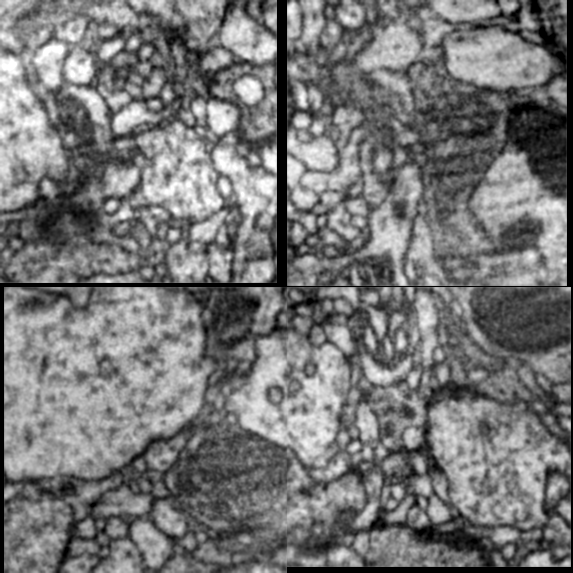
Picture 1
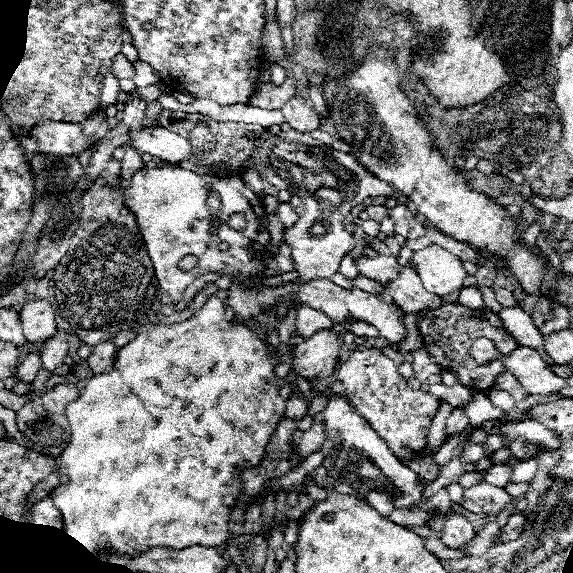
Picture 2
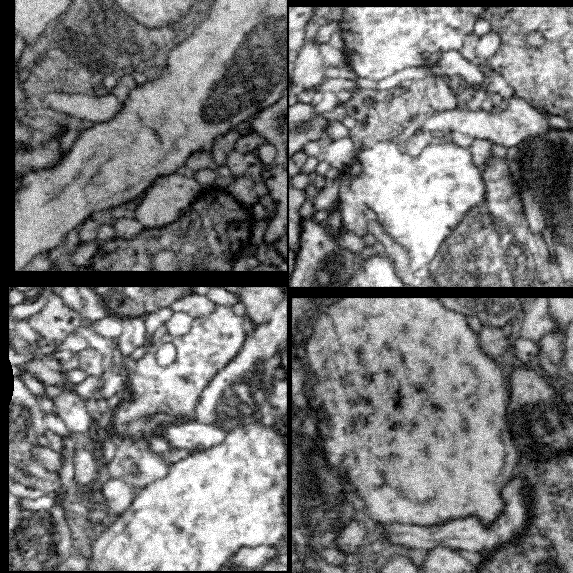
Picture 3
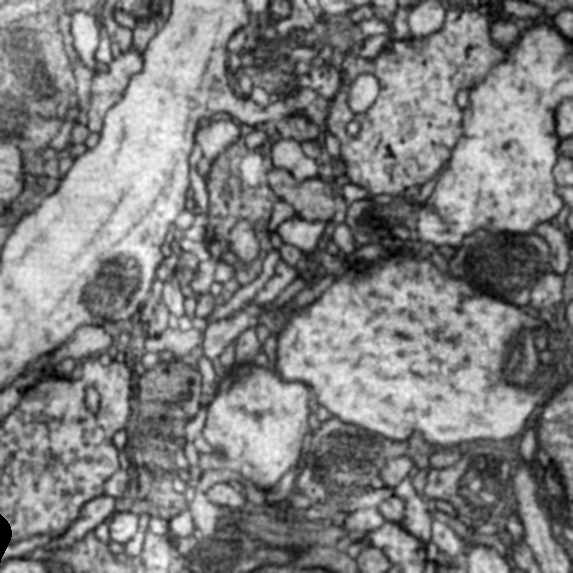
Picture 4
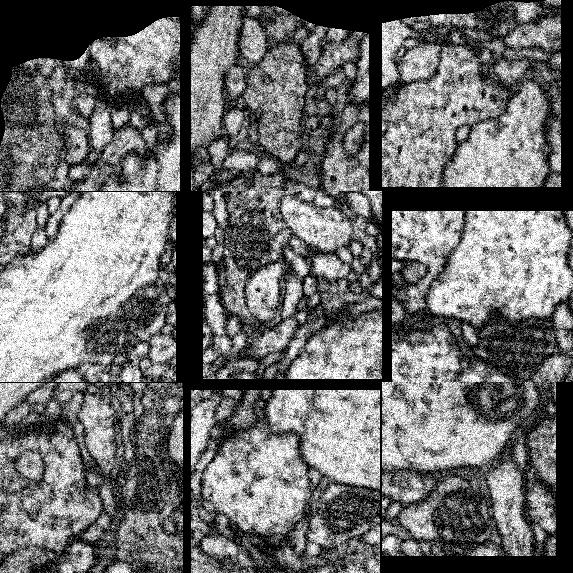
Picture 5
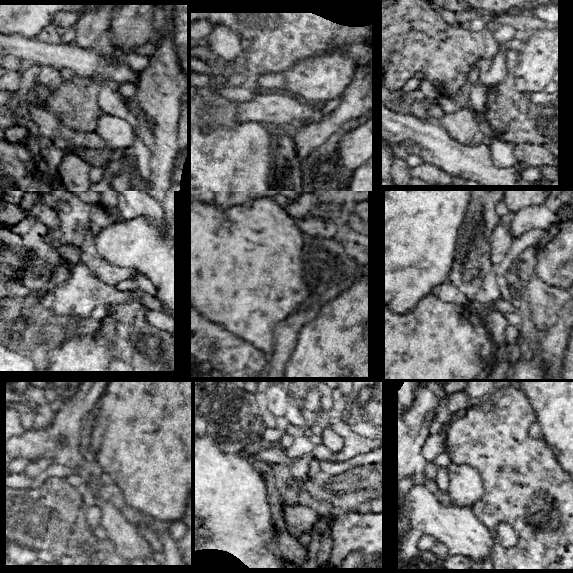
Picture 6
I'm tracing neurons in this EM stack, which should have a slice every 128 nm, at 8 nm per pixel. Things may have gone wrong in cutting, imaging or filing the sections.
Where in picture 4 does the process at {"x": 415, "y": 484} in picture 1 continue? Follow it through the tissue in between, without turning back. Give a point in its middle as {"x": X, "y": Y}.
{"x": 102, "y": 507}

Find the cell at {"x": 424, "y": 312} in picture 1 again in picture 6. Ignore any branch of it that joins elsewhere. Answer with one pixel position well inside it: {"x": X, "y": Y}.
{"x": 301, "y": 519}

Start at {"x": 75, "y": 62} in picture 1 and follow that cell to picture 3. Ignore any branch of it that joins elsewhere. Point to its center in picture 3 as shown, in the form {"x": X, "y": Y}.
{"x": 118, "y": 497}

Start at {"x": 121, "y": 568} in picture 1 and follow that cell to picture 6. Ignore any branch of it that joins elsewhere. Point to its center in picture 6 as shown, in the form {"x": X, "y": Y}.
{"x": 567, "y": 249}

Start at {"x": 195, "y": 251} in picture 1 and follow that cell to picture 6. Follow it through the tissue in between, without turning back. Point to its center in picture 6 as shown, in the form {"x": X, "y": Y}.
{"x": 536, "y": 67}

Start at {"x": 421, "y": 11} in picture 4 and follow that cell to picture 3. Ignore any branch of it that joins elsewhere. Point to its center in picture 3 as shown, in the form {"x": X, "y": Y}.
{"x": 85, "y": 463}

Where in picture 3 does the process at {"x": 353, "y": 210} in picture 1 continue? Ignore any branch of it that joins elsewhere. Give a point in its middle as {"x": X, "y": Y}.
{"x": 197, "y": 163}

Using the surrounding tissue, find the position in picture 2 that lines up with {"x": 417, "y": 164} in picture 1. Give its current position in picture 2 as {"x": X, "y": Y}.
{"x": 459, "y": 176}

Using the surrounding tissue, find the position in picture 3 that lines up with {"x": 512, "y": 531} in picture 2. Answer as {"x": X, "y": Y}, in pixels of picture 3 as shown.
{"x": 63, "y": 467}

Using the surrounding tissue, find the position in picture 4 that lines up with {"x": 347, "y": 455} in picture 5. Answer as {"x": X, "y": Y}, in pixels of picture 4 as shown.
{"x": 346, "y": 401}

